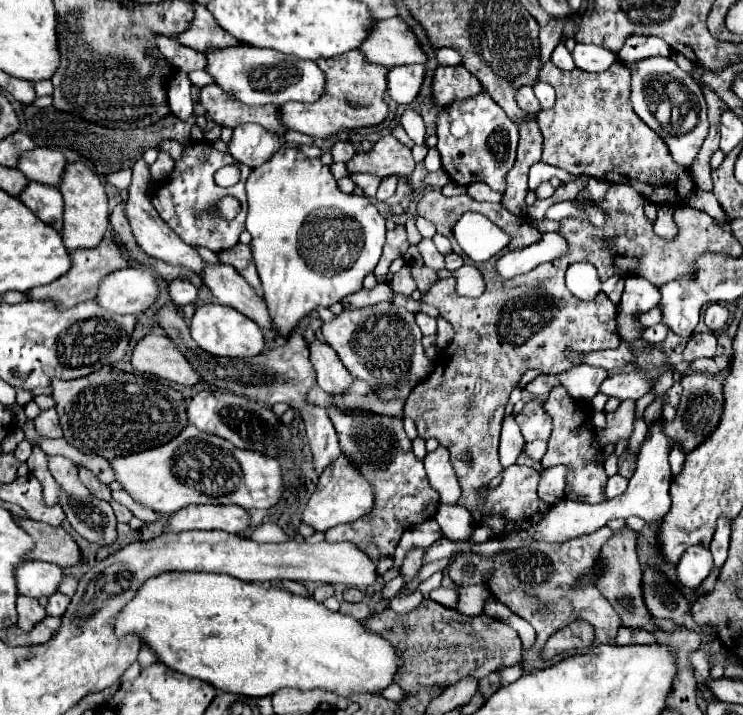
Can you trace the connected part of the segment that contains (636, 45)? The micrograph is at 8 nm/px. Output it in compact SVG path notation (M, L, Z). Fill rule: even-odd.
M628 37L624 47L618 51L618 55L624 61L640 61L640 59L648 59L654 55L672 55L672 49L658 37Z

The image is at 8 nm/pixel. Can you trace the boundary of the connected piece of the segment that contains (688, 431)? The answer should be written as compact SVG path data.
M704 373L684 375L682 377L682 397L680 397L680 405L676 409L676 419L672 423L664 425L664 433L670 439L670 447L680 445L684 453L690 453L700 443L704 443L720 423L722 405L724 405L722 381L718 381L712 375L704 375Z

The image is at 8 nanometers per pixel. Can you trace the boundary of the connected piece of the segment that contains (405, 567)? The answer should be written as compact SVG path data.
M420 547L410 549L410 551L406 553L404 563L402 563L402 569L400 569L400 573L402 573L402 577L404 577L404 583L410 583L410 581L416 577L416 573L420 571L420 567L424 565L424 563L422 563L424 553L426 553L426 549L420 549Z

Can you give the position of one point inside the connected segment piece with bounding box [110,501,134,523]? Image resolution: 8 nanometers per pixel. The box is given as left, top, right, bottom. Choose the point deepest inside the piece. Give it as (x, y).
(123, 514)

